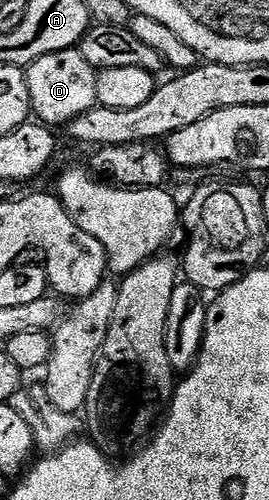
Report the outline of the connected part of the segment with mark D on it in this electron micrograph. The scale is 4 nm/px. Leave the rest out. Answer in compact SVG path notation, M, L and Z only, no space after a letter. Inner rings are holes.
M81 49L61 50L48 56L40 56L40 60L25 67L25 71L30 108L39 123L51 128L62 128L76 116L98 105L98 71L92 64L88 64L88 60L84 60Z

